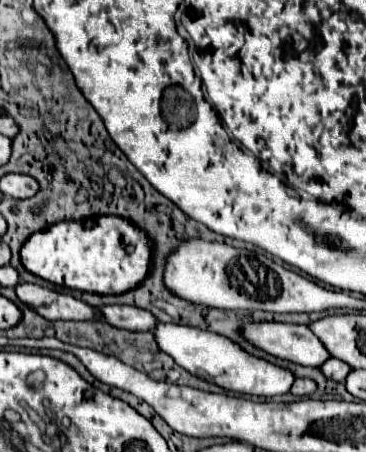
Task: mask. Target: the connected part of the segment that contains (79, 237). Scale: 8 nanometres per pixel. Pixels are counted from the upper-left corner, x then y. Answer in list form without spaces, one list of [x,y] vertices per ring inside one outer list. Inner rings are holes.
[[[89,218],[89,222],[59,222],[29,236],[19,252],[31,274],[71,290],[123,294],[145,278],[149,268],[149,238],[125,218]]]

